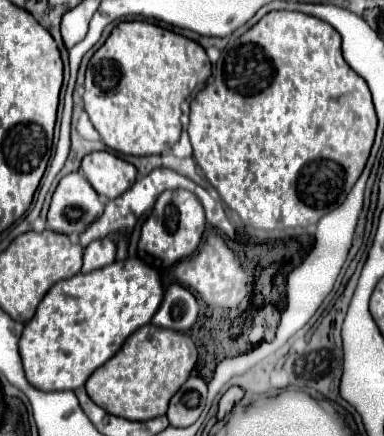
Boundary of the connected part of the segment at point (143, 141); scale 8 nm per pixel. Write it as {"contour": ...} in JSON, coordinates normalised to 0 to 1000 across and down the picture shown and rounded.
{"contour":[[[315,48],[242,122],[221,167],[221,255],[273,333],[326,356],[414,356],[471,310],[471,236],[549,172],[534,112],[383,48]]]}

